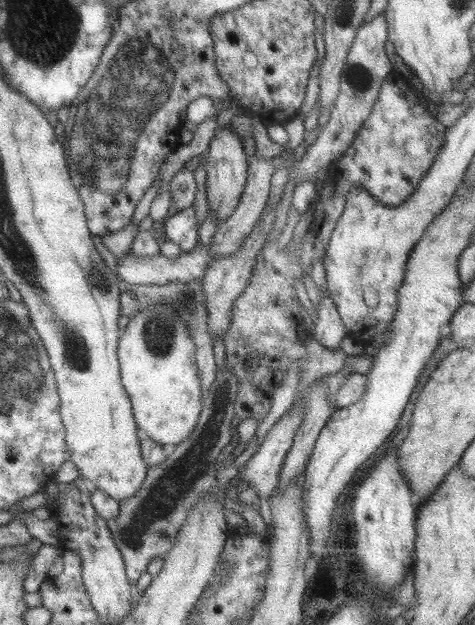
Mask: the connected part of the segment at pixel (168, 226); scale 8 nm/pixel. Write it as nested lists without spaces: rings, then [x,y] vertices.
[[[191,205],[170,214],[163,220],[162,231],[165,232],[163,240],[171,241],[171,243],[177,245],[182,253],[191,252],[195,249],[198,241],[198,229]]]

